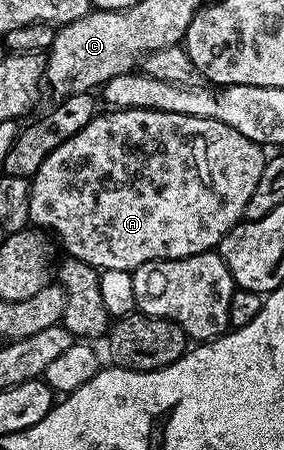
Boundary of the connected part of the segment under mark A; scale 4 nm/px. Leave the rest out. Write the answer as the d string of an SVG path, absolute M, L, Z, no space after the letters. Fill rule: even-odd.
M114 109L102 112L93 117L79 135L67 139L39 167L39 171L31 178L31 207L29 208L30 222L42 231L48 231L66 250L68 256L79 259L83 263L93 266L100 271L103 269L138 269L145 261L170 261L183 259L196 253L208 253L214 247L220 246L233 226L244 218L247 199L255 191L255 183L259 183L259 175L263 175L263 167L267 160L262 146L251 139L239 135L231 127L219 123L215 119L199 119L191 115L178 113L164 113L154 109Z

